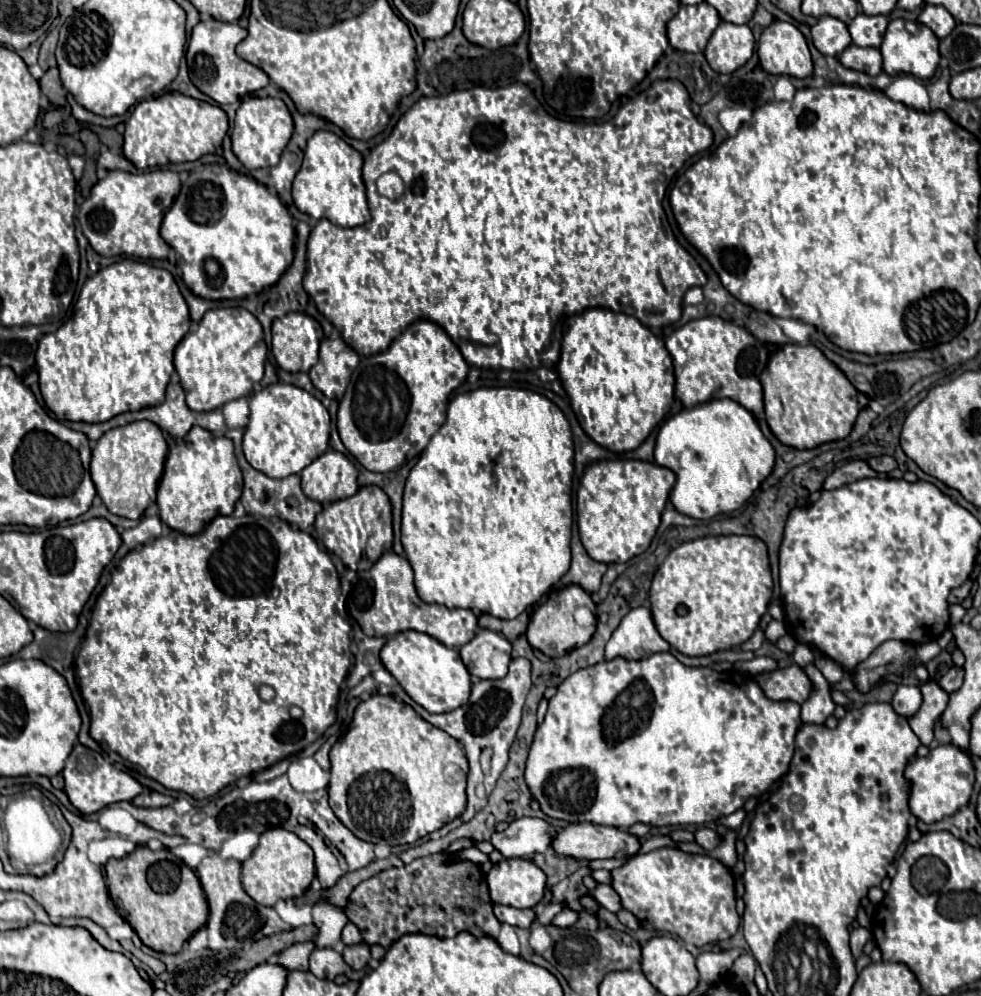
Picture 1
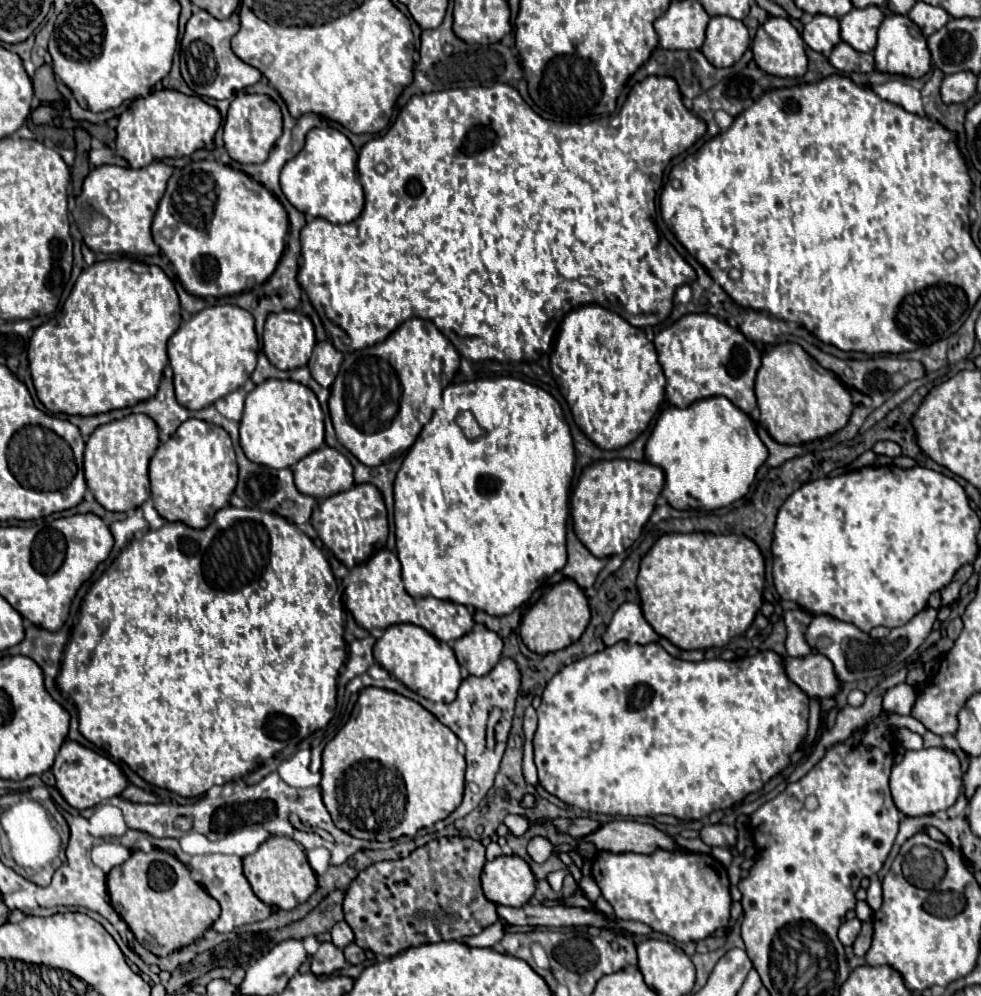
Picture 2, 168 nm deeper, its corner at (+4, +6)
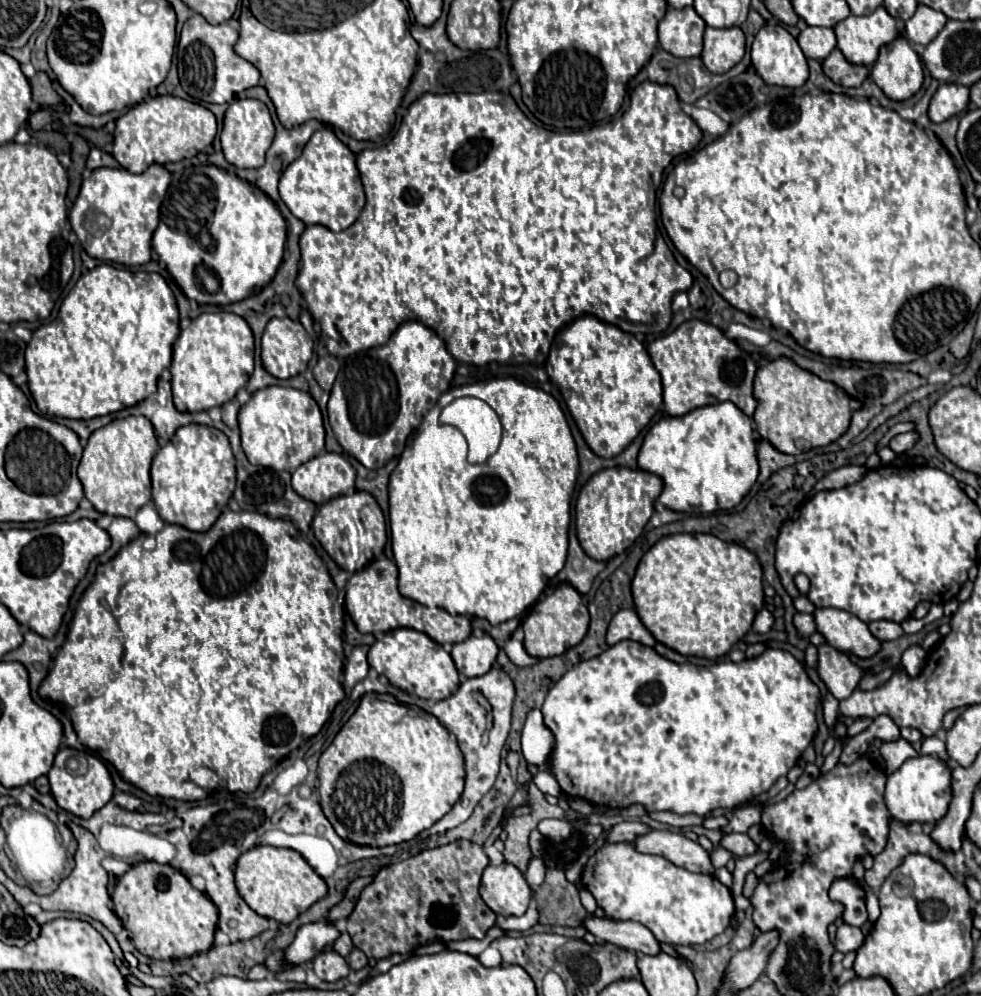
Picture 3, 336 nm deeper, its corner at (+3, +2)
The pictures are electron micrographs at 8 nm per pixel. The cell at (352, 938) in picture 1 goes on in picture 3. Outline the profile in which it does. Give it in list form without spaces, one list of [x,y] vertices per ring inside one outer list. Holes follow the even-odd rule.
[[[342,930],[340,938],[336,938],[336,942],[334,942],[334,950],[336,950],[340,956],[344,956],[344,958],[346,958],[346,956],[352,952],[352,948],[354,948],[354,944],[352,944],[352,940],[350,940],[348,932],[346,932],[346,930]]]

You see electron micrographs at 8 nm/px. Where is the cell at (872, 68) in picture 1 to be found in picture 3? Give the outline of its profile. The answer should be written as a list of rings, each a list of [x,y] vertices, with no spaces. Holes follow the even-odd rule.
[[[836,48],[830,52],[830,56],[822,62],[822,68],[824,68],[824,74],[840,84],[840,86],[852,86],[852,88],[858,88],[866,76],[868,76],[868,68],[866,66],[856,66],[856,64],[850,64],[844,54]]]

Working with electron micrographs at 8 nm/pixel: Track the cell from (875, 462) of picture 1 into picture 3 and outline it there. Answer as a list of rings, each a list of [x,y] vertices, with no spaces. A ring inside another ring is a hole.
[[[910,430],[910,432],[904,432],[904,434],[898,434],[890,440],[890,448],[896,452],[896,454],[904,454],[908,452],[916,442],[918,442],[918,432],[916,430]]]

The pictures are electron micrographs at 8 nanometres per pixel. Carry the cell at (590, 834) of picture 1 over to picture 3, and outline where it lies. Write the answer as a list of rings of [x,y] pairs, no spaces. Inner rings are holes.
[[[652,830],[650,834],[636,838],[634,844],[640,852],[664,856],[672,864],[676,864],[680,868],[686,868],[690,872],[714,874],[710,852],[704,850],[698,842],[688,840],[682,834]]]

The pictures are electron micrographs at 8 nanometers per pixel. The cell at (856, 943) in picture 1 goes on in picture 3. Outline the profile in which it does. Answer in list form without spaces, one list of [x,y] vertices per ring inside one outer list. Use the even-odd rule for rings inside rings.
[[[842,924],[836,932],[836,940],[834,940],[834,946],[836,950],[840,950],[842,954],[846,952],[854,952],[862,946],[864,942],[864,934],[860,932],[860,928],[856,926],[850,926],[850,924]]]

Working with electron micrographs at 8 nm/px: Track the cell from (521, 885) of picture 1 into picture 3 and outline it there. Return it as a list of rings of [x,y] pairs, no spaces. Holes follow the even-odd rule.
[[[504,862],[500,866],[488,866],[482,874],[480,896],[486,906],[502,916],[522,916],[530,904],[532,890],[524,874]]]

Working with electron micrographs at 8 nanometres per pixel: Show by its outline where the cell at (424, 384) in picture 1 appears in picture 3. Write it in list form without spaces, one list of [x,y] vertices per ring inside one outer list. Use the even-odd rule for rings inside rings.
[[[416,320],[400,324],[400,328],[384,346],[376,346],[366,352],[356,352],[346,358],[344,366],[340,368],[328,400],[328,420],[334,438],[344,448],[344,452],[354,456],[366,468],[382,468],[390,458],[400,456],[412,430],[422,422],[424,414],[432,408],[432,404],[436,404],[440,394],[450,388],[454,370],[456,360],[446,350],[444,342],[436,336],[436,332],[432,332],[432,328]]]

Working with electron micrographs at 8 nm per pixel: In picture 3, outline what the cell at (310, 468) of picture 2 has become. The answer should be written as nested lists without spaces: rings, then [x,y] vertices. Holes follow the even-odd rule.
[[[324,452],[292,472],[292,488],[302,498],[324,504],[330,498],[352,494],[356,470],[352,464],[334,452]]]

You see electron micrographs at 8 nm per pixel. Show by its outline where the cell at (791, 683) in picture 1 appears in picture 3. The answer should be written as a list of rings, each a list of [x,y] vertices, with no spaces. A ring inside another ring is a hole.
[[[822,644],[818,648],[818,674],[828,690],[838,700],[844,700],[854,692],[866,670],[854,664],[848,654],[836,652],[830,644]]]

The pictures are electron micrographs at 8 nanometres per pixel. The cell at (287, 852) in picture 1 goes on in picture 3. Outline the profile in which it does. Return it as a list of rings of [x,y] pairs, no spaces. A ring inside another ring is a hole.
[[[254,846],[238,858],[236,890],[256,914],[274,918],[280,924],[290,924],[328,894],[326,882],[308,868],[308,862],[296,850],[274,846]]]

